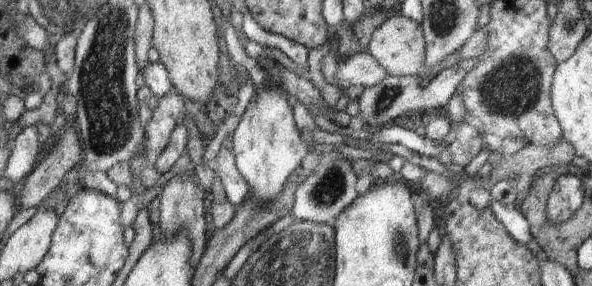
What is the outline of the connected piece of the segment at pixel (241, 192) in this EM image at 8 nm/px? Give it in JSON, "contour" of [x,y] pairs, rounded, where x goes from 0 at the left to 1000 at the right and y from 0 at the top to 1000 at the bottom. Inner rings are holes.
{"contour":[[[375,507],[372,535],[363,552],[358,580],[365,619],[372,626],[382,668],[385,706],[390,710],[395,727],[402,724],[421,689],[422,671],[412,622],[409,622],[405,601],[400,594],[392,524]]]}

